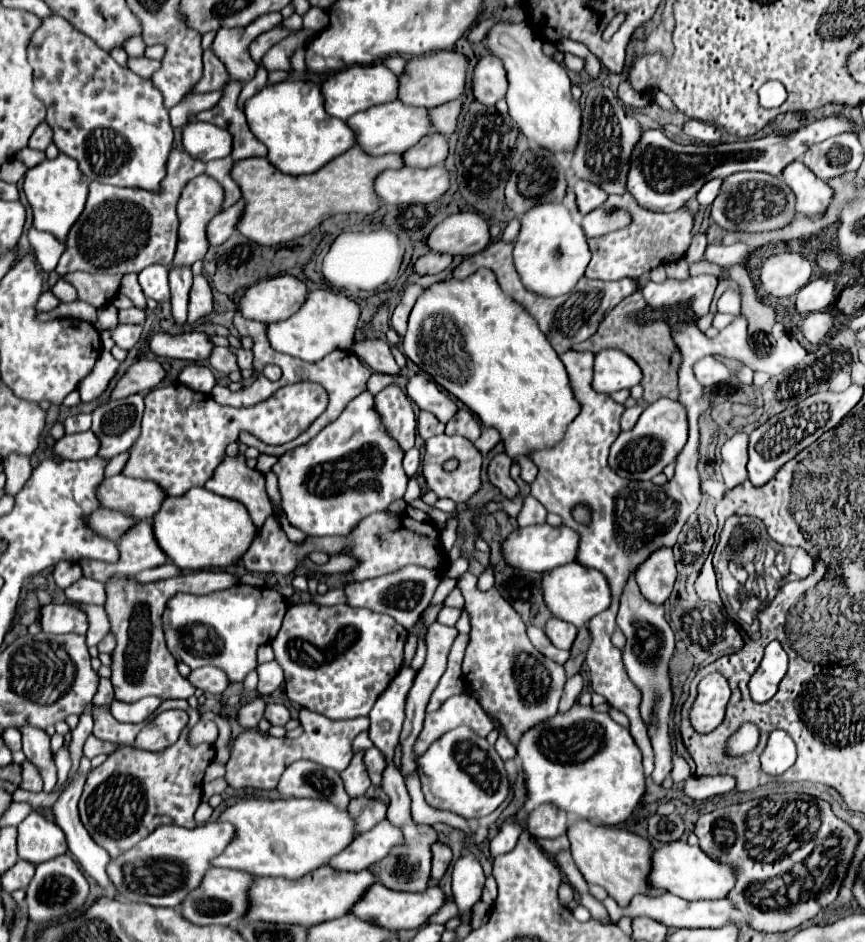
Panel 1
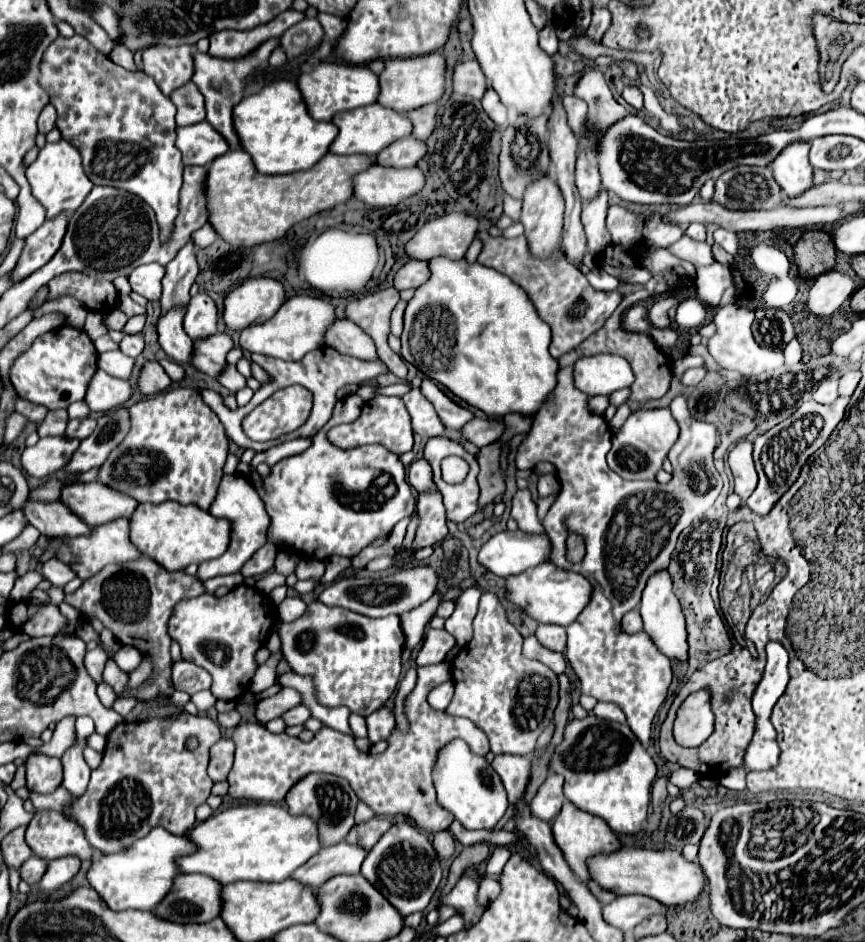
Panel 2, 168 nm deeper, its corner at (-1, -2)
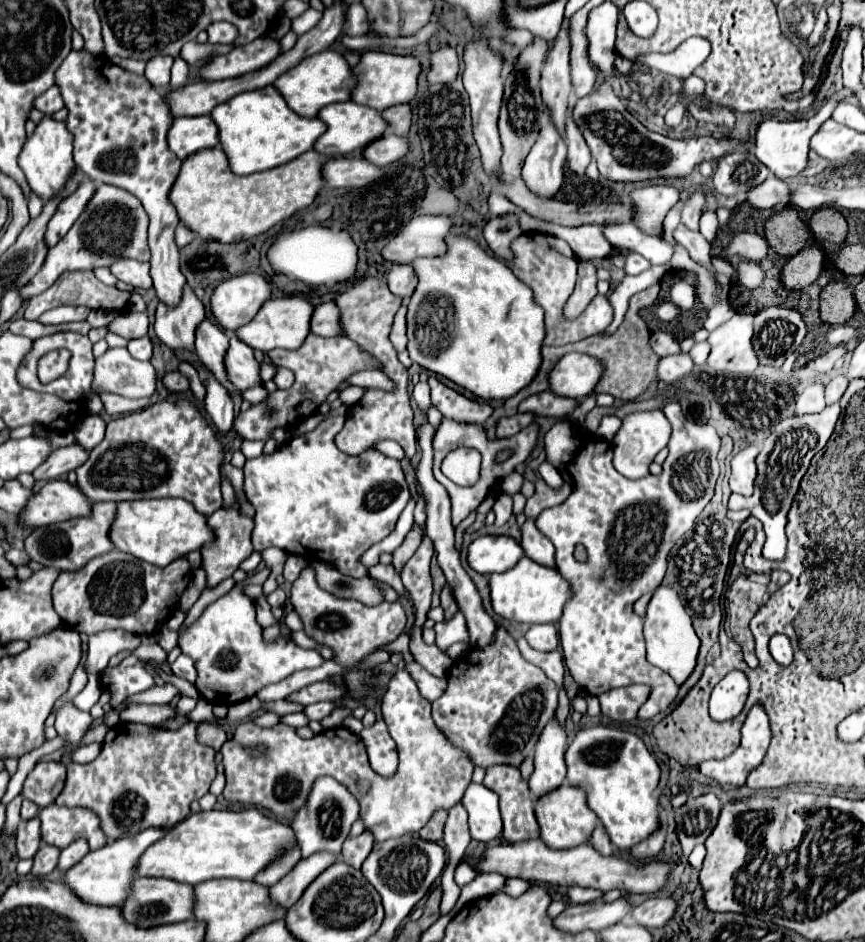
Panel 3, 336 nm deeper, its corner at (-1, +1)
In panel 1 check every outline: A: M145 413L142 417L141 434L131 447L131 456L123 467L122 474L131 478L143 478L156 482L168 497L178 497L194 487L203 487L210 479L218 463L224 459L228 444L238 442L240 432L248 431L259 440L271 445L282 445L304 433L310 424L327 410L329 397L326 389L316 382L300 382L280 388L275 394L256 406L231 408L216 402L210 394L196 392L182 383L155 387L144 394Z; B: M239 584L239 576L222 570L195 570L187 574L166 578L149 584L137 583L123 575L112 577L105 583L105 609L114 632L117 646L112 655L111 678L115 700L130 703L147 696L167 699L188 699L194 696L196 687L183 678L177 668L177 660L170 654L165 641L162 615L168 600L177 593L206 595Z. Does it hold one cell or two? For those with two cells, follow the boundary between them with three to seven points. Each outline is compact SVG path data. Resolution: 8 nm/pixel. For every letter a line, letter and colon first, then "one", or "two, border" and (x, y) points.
A: one
B: one

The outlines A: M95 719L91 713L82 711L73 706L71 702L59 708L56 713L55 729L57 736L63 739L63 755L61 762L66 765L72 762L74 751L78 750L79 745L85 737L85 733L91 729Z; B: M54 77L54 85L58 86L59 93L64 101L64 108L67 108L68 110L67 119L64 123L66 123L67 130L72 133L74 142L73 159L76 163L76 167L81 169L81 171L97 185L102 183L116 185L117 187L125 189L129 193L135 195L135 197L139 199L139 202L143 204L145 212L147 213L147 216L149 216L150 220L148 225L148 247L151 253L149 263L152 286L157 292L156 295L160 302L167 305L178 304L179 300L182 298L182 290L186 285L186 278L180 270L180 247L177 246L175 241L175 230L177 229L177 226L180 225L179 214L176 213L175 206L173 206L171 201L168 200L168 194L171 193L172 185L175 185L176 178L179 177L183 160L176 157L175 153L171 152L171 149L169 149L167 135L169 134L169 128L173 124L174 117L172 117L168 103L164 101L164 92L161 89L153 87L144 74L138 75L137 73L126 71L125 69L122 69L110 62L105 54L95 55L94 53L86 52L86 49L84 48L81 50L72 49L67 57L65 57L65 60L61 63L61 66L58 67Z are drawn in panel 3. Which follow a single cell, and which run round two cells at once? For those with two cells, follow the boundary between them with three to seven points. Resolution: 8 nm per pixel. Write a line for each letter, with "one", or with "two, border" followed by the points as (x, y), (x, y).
A: one
B: one

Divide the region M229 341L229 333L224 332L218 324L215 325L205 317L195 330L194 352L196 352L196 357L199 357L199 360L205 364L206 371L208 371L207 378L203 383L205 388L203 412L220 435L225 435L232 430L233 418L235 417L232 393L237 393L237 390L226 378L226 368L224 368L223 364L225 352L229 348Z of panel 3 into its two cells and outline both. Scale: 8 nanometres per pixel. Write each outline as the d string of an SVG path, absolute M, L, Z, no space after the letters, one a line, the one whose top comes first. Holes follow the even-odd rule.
M205 317L195 330L194 352L196 352L196 357L199 357L206 368L214 373L216 380L227 388L227 392L232 394L237 393L237 390L226 378L226 368L223 364L229 341L229 333L224 332L218 324L215 325Z
M209 368L205 380L205 400L203 402L203 412L209 418L216 432L225 435L232 430L234 421L234 401L232 394L227 392L227 388L216 380L215 375Z

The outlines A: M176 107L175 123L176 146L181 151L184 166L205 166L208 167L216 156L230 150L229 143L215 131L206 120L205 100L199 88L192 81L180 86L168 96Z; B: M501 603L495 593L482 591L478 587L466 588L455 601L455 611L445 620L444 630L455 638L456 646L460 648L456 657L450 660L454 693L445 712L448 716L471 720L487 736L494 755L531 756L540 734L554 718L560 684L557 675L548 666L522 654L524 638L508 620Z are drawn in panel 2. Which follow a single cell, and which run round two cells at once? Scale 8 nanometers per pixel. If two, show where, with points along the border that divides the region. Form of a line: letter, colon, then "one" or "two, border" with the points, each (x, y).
A: two, border (205, 119), (191, 123), (178, 127)
B: two, border (482, 591), (471, 624), (473, 630), (472, 638), (460, 648)

